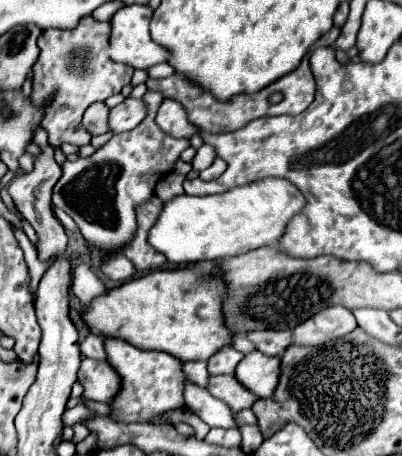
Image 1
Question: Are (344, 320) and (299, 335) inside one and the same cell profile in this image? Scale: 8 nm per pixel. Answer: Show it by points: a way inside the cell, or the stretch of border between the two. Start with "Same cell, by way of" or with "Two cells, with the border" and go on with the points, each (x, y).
Same cell, by way of (322, 336)

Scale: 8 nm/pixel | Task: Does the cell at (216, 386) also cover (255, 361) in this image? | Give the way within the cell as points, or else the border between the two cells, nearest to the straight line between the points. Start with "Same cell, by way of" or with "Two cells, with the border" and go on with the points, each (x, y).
Two cells, with the border (233, 375), (246, 390), (255, 394), (259, 399)

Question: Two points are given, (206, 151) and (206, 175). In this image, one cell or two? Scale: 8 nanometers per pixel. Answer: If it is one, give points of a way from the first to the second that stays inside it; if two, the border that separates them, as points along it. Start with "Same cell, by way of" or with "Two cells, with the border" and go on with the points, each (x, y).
Two cells, with the border (200, 172), (210, 167), (217, 157)

